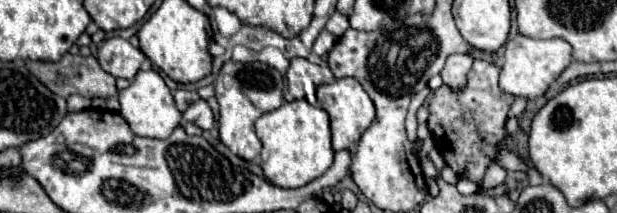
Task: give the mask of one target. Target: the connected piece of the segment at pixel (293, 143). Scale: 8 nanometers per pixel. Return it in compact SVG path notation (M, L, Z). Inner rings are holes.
M306 100L284 102L280 108L262 114L256 120L256 136L262 142L260 158L264 176L280 188L300 188L332 166L330 118L322 108L316 108Z

